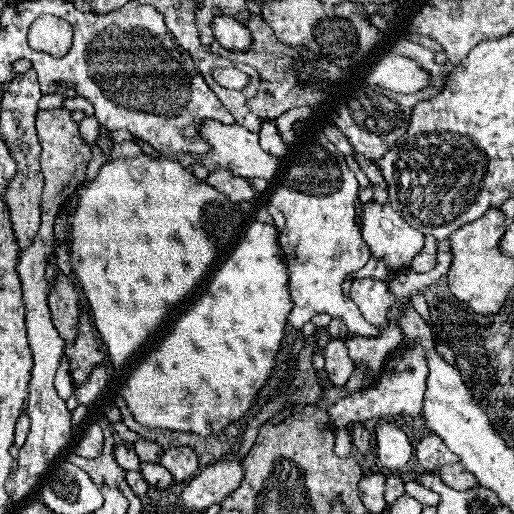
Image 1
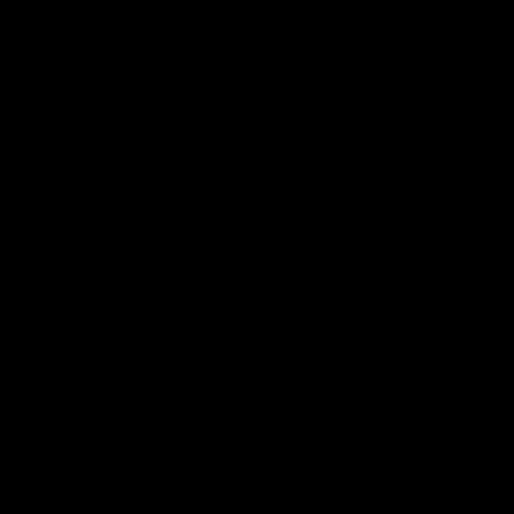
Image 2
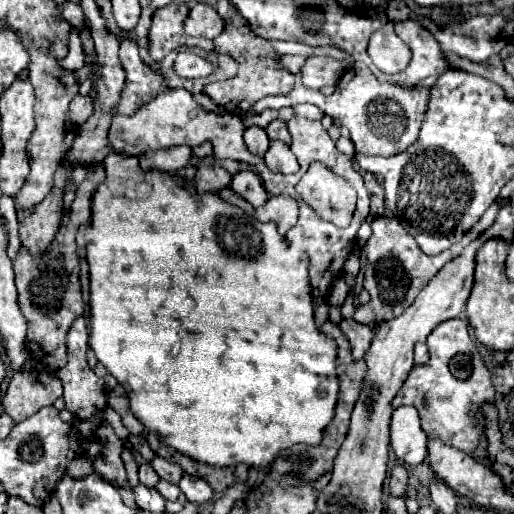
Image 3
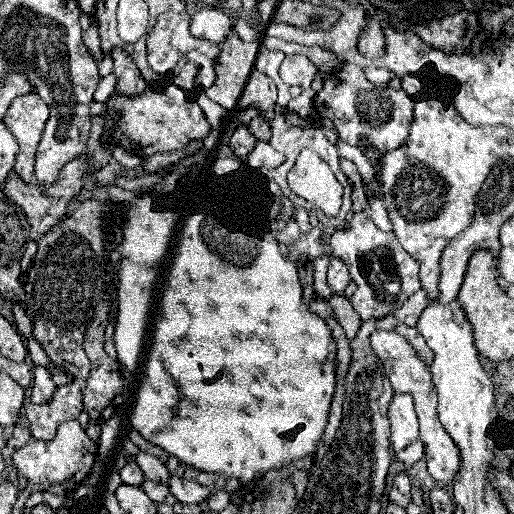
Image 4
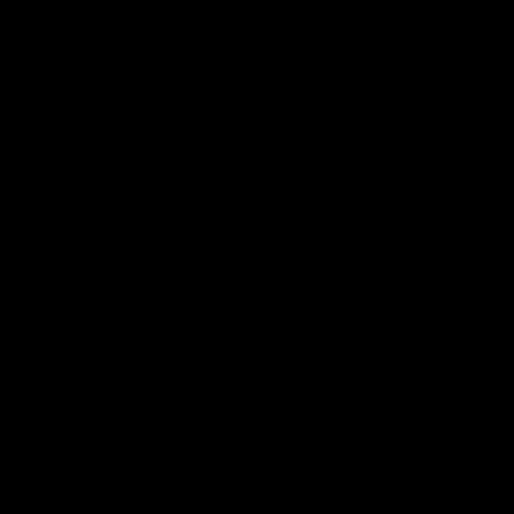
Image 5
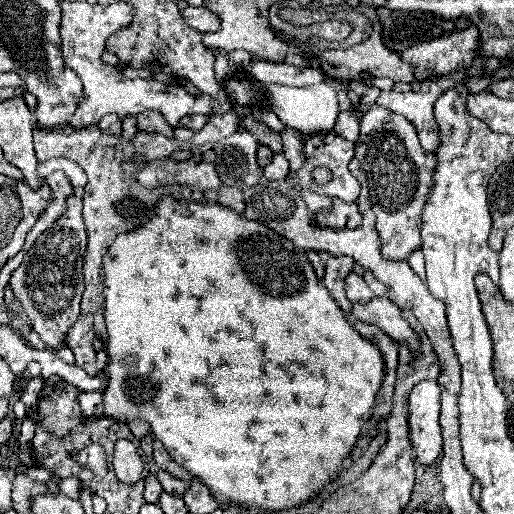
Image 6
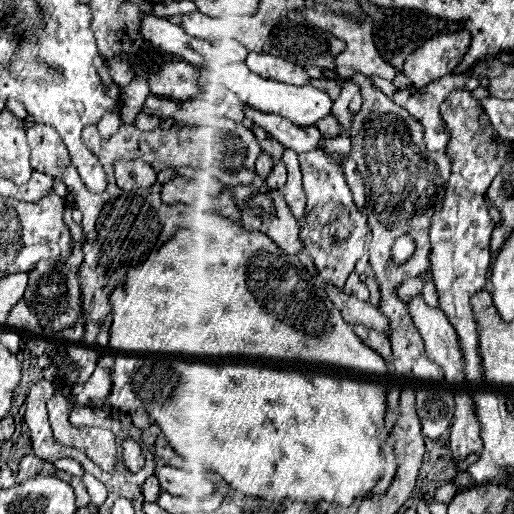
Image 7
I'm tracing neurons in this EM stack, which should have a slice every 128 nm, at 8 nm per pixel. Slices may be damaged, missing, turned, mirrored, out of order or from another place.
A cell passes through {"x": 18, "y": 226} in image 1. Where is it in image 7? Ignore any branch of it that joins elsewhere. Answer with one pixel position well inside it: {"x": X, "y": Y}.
{"x": 5, "y": 143}

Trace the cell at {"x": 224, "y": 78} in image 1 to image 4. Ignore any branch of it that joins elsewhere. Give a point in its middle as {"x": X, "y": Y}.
{"x": 158, "y": 120}

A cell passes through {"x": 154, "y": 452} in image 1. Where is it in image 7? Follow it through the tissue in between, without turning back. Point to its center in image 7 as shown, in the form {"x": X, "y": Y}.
{"x": 175, "y": 481}

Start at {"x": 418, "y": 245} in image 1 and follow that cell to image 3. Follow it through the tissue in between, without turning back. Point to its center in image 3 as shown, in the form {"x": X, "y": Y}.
{"x": 389, "y": 247}

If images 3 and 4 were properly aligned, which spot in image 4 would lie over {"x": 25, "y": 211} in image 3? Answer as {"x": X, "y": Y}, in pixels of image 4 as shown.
{"x": 35, "y": 215}

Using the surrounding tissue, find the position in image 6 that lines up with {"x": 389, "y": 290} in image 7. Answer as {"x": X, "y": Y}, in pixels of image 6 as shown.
{"x": 390, "y": 279}

